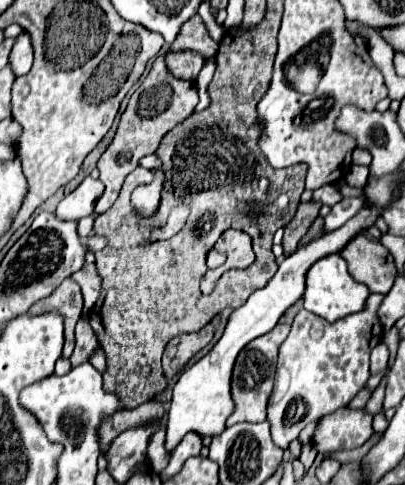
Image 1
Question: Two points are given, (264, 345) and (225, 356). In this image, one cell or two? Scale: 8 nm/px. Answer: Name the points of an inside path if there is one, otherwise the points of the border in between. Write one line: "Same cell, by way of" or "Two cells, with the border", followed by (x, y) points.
Two cells, with the border (226, 427), (227, 418), (229, 418), (234, 410), (230, 385), (237, 356), (251, 340), (267, 334), (278, 323)

